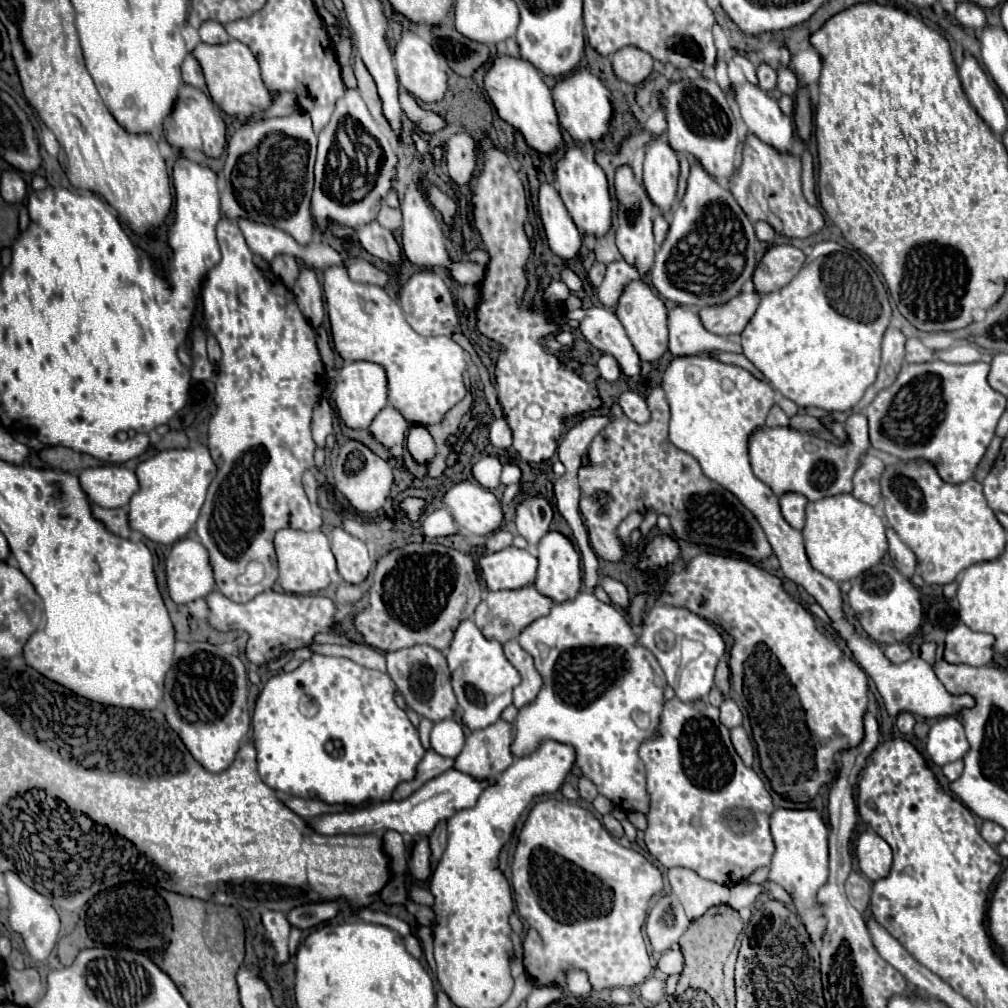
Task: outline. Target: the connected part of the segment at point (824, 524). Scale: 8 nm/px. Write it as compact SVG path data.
M850 493L810 501L806 505L806 525L802 535L812 567L834 581L850 581L858 577L864 569L876 565L888 549L882 517L874 511L874 507L858 501Z

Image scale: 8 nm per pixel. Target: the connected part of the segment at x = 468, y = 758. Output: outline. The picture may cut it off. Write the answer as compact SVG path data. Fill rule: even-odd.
M500 719L488 729L472 731L466 739L462 753L456 757L456 769L470 773L476 779L498 777L512 765L514 755L510 751L514 741L514 725Z

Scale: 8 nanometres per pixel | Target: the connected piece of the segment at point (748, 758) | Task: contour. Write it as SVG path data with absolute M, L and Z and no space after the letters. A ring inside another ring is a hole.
M734 727L730 731L730 735L732 735L732 745L734 745L736 753L740 753L744 765L752 767L752 763L754 763L754 747L750 743L750 737L748 737L746 729L744 727Z

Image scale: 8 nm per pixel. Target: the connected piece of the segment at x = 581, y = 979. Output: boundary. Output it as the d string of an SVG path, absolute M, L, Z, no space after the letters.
M570 971L568 973L568 994L574 997L588 995L590 993L590 985L588 985L588 977L584 977L584 973L580 971Z

